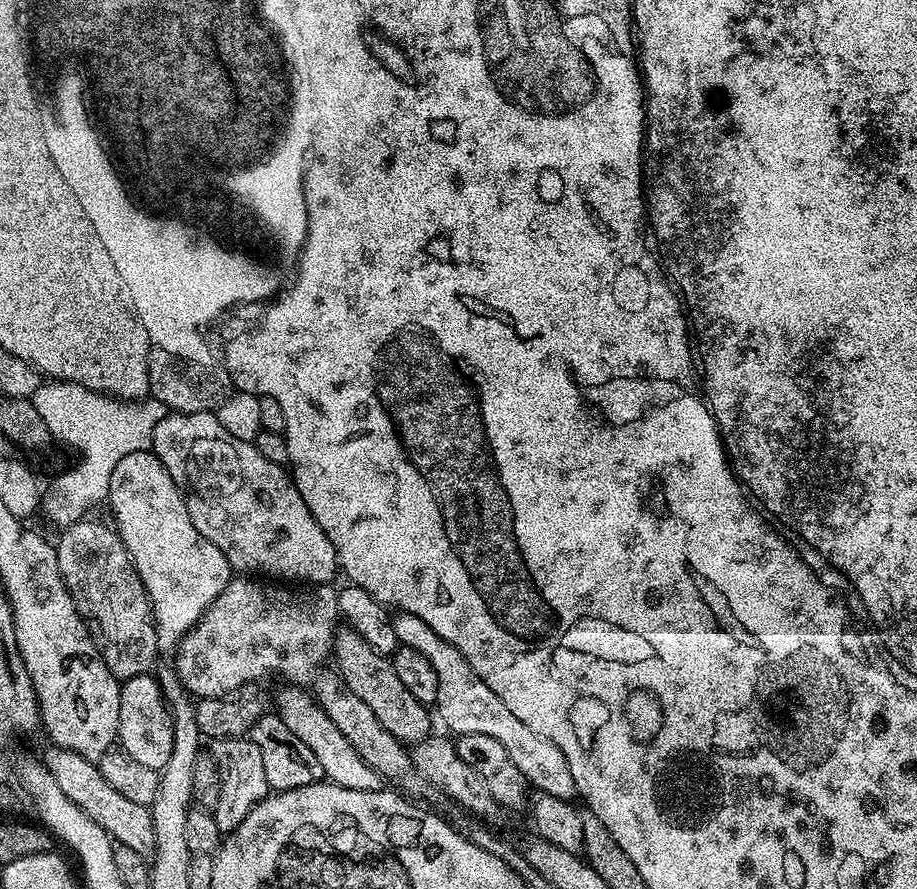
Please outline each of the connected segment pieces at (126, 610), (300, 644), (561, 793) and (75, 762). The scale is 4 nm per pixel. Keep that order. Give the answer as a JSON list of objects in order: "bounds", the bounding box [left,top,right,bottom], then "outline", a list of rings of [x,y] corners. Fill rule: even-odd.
[{"bounds":[55,518,158,682],"outline":[[[85,518],[63,529],[56,540],[55,550],[58,558],[59,572],[68,592],[75,602],[76,609],[81,617],[85,619],[88,632],[91,634],[100,657],[106,662],[107,668],[116,679],[123,682],[151,673],[152,663],[158,657],[156,647],[156,621],[152,619],[152,607],[148,601],[146,588],[142,586],[142,580],[134,570],[132,560],[129,558],[124,543],[111,525],[104,525],[100,522],[92,522],[92,519]]]},{"bounds":[176,578,340,700],"outline":[[[260,578],[232,579],[226,590],[222,590],[222,594],[218,594],[218,598],[202,614],[200,621],[176,645],[176,676],[193,697],[205,700],[228,698],[239,692],[244,684],[256,684],[271,672],[276,676],[285,676],[289,685],[308,686],[321,675],[323,668],[320,667],[329,663],[340,620],[337,589],[325,583],[309,587],[309,592],[295,592],[295,587],[280,582],[263,582]]]},{"bounds":[393,613,576,800],"outline":[[[399,613],[393,619],[394,634],[397,641],[405,648],[418,650],[418,654],[424,654],[430,666],[434,666],[437,674],[437,700],[434,705],[435,715],[440,715],[440,720],[449,728],[447,731],[452,734],[487,734],[490,738],[495,738],[497,742],[502,742],[502,747],[506,749],[506,754],[510,754],[510,759],[518,770],[527,778],[529,785],[537,792],[554,794],[554,798],[572,800],[576,796],[576,783],[574,777],[570,775],[570,765],[566,763],[566,754],[550,742],[550,738],[542,738],[542,734],[534,734],[530,726],[526,726],[519,718],[514,718],[514,713],[508,709],[478,678],[478,674],[466,662],[466,658],[450,642],[438,638],[422,618],[414,614]]]},{"bounds":[42,746,154,858],"outline":[[[48,746],[44,756],[42,755],[42,762],[50,770],[54,782],[58,782],[62,794],[66,794],[66,798],[70,798],[70,802],[74,802],[74,806],[78,806],[78,810],[86,814],[86,818],[98,822],[98,826],[102,826],[108,836],[130,846],[134,854],[145,858],[154,855],[154,818],[147,803],[130,802],[130,798],[118,794],[118,790],[114,790],[114,786],[110,786],[110,782],[102,778],[99,767],[93,761],[82,758],[73,748]]]}]

